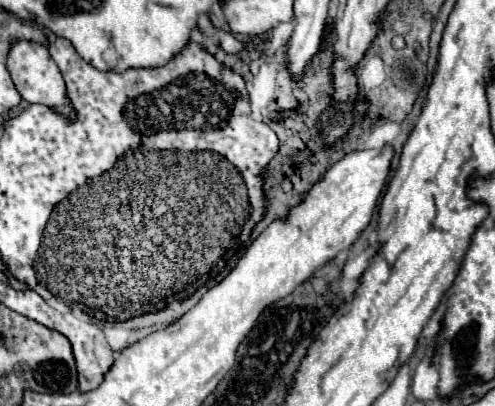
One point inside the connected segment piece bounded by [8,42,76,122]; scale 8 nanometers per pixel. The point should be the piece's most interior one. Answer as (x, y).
(35, 75)

